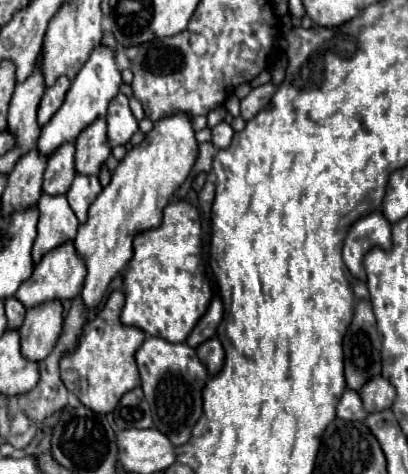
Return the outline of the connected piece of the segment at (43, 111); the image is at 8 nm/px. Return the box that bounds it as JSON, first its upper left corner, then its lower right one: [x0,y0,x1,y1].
[38,77,70,125]

